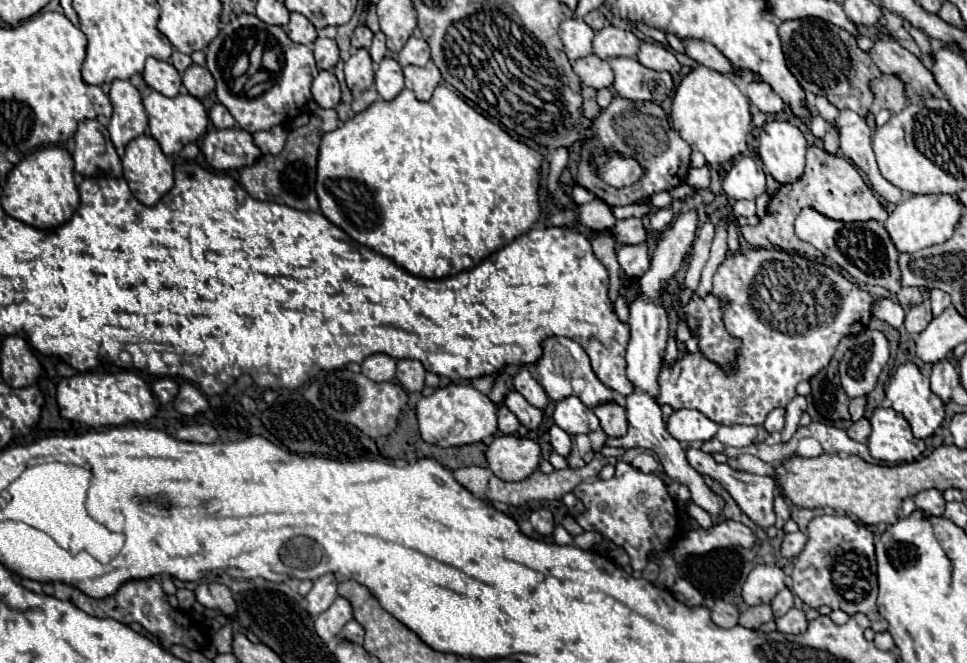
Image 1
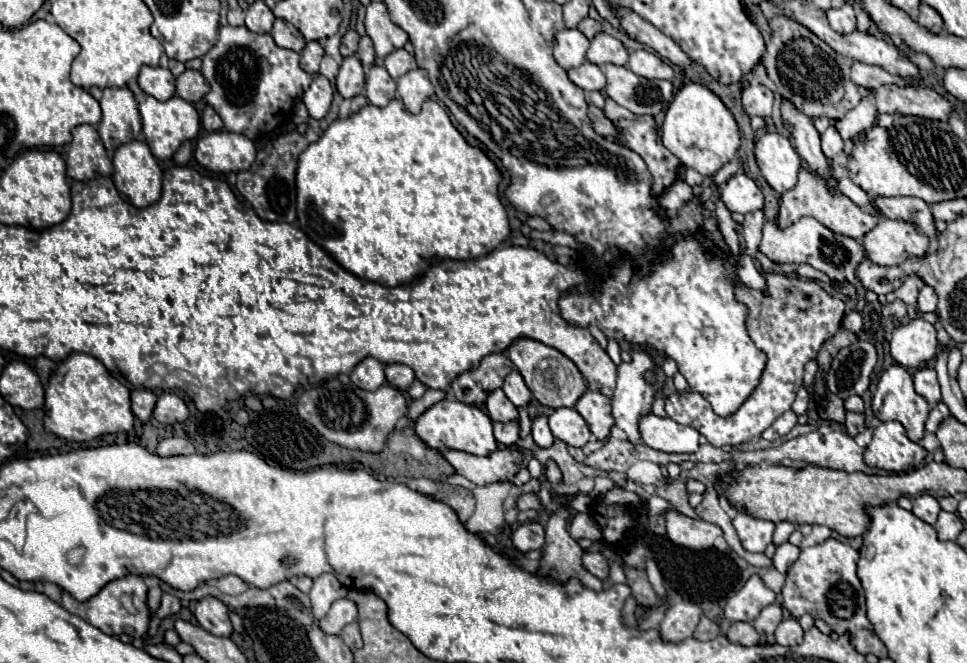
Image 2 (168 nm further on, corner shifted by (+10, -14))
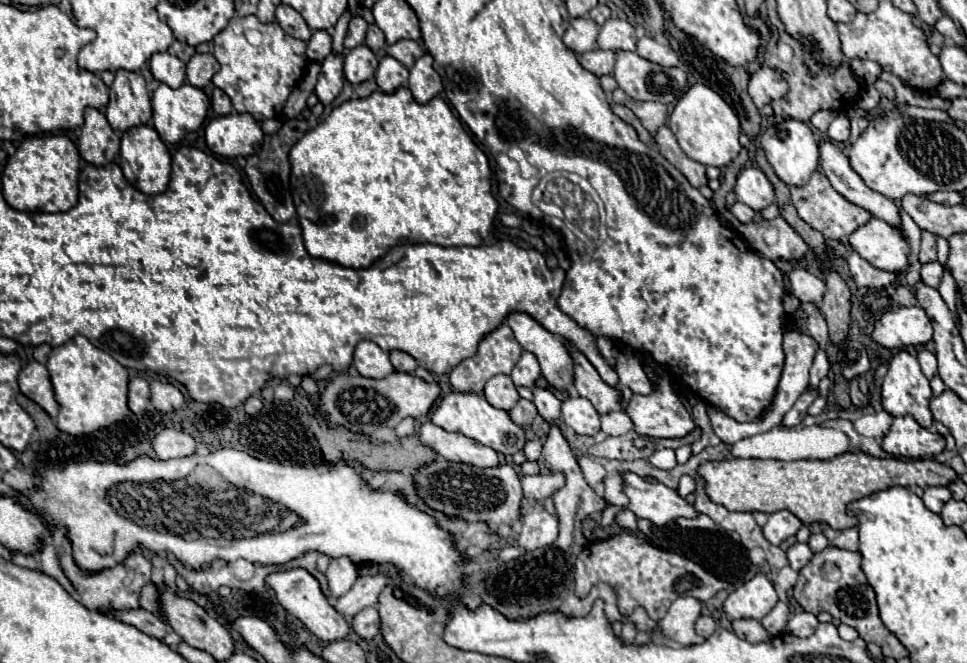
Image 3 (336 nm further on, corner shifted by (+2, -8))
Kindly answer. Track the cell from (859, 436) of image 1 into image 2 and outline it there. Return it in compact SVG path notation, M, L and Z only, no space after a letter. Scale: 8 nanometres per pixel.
M846 412L846 422L844 422L844 426L846 426L846 432L848 432L850 436L862 432L862 430L864 430L864 414L862 414L862 412Z

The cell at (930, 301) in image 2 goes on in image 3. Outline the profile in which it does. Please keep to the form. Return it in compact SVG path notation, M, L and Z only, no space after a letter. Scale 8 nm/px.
M932 262L932 264L922 266L922 282L926 286L938 288L940 282L942 282L942 274L944 274L944 268L942 268L940 262Z

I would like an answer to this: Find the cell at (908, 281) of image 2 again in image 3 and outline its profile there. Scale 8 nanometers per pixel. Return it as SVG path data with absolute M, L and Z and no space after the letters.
M922 232L922 246L920 246L920 262L936 262L936 236L930 232Z

